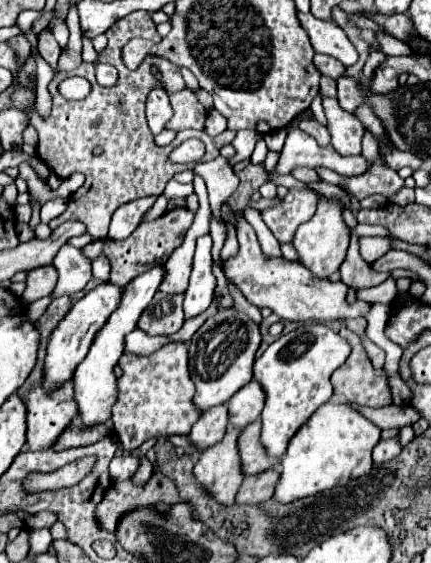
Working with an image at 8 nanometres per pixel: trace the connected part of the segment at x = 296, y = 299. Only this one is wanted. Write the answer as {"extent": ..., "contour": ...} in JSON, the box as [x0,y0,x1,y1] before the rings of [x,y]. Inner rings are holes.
{"extent":[225,211,373,321],"contour":[[[243,211],[235,213],[237,219],[237,239],[239,239],[239,253],[225,261],[225,277],[231,279],[241,293],[259,309],[269,307],[275,315],[283,321],[343,321],[343,319],[357,319],[365,317],[373,303],[355,299],[349,303],[347,291],[349,287],[339,281],[331,283],[329,279],[315,279],[305,267],[287,259],[271,259],[267,261],[261,253],[253,227],[243,217]]]}

